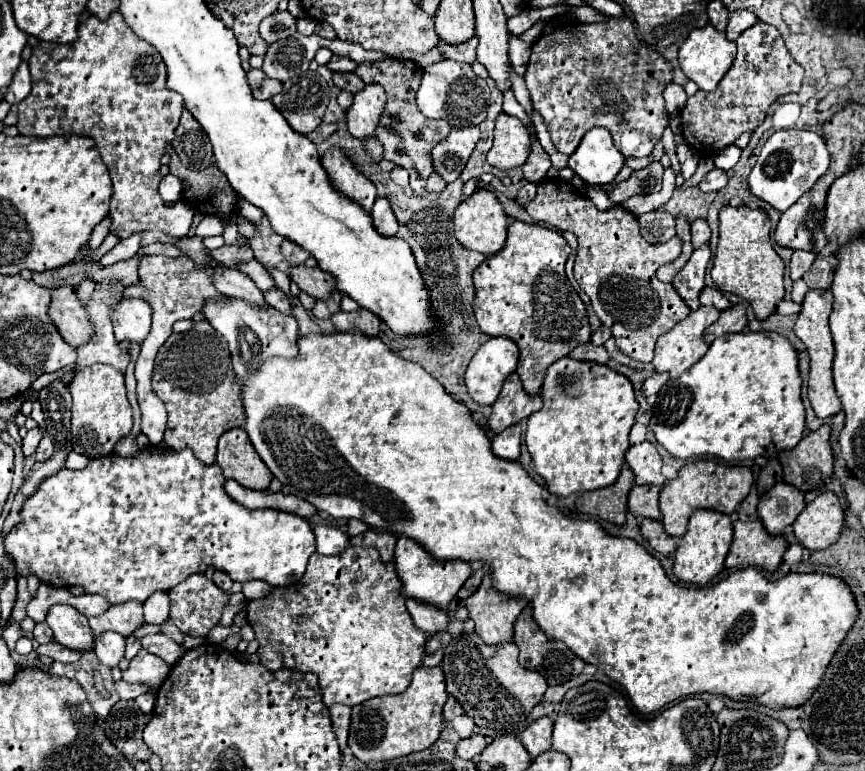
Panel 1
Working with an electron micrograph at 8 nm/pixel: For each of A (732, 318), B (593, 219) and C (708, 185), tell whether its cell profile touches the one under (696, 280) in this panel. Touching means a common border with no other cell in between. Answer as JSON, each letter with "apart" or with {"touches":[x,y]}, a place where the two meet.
{"A":"apart","B":{"touches":[681,297]},"C":"apart"}

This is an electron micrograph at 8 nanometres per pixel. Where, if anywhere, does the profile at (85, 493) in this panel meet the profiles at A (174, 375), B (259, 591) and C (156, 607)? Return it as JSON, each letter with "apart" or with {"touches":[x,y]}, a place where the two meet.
{"A":{"touches":[194,455]},"B":{"touches":[259,580]},"C":{"touches":[153,593]}}

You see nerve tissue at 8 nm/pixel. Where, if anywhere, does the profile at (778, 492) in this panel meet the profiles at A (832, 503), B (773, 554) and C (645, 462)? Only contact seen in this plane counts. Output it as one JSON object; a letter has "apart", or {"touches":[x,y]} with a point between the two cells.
{"A":{"touches":[799,515]},"B":{"touches":[766,528]},"C":"apart"}

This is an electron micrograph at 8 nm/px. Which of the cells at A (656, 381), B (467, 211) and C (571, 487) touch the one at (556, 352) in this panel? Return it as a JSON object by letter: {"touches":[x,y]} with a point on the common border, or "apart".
{"A":"apart","B":{"touches":[504,242]},"C":{"touches":[546,371]}}

